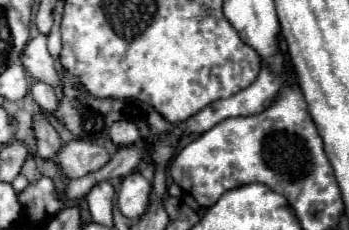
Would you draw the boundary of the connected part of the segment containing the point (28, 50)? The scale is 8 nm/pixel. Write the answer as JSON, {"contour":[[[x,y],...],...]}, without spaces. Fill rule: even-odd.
{"contour":[[[39,33],[35,39],[29,41],[29,47],[25,47],[25,51],[23,51],[21,63],[27,67],[27,71],[33,79],[43,81],[51,87],[61,85],[61,73],[59,73],[55,59],[47,51],[47,37],[45,35]]]}

